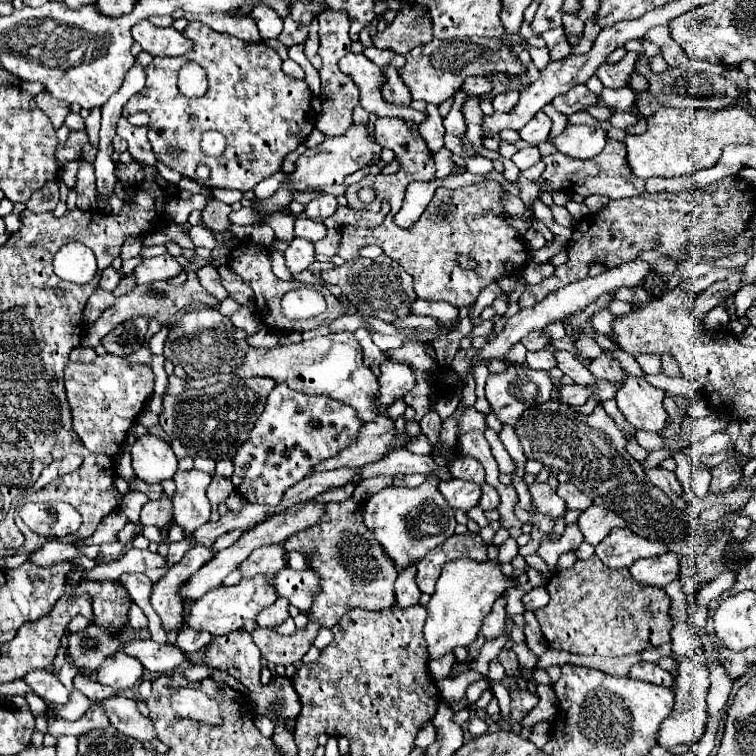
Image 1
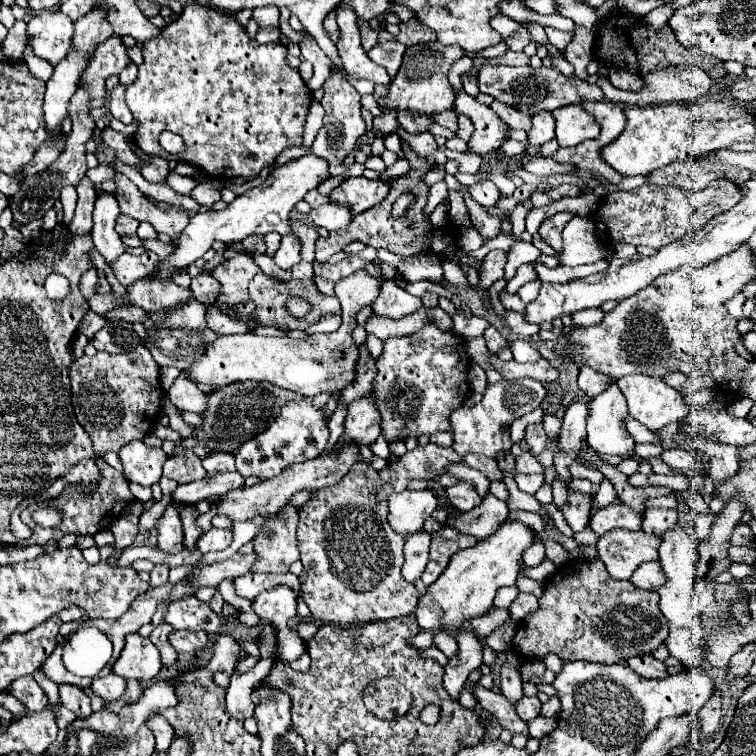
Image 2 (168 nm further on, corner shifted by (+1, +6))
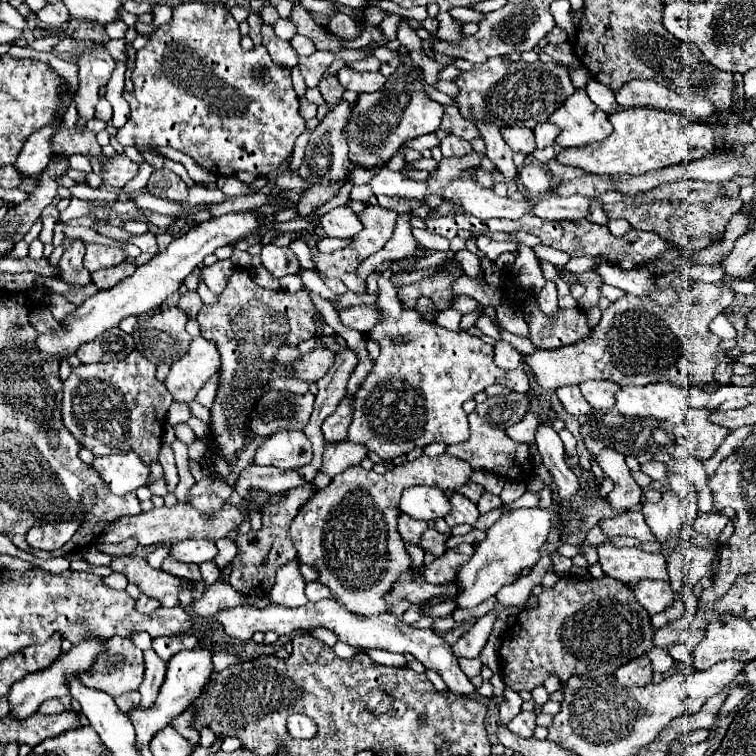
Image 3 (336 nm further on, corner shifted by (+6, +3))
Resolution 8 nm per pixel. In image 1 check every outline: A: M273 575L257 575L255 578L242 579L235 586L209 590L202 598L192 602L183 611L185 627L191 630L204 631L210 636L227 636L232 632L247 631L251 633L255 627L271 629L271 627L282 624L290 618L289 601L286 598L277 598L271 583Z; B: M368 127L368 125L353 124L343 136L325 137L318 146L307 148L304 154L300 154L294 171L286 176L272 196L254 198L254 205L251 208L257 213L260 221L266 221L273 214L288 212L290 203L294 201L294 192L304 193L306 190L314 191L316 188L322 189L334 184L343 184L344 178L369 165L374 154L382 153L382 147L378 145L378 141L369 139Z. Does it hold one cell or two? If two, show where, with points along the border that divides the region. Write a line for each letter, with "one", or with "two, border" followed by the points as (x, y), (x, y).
A: two, border (277, 599), (254, 619), (255, 626)
B: one

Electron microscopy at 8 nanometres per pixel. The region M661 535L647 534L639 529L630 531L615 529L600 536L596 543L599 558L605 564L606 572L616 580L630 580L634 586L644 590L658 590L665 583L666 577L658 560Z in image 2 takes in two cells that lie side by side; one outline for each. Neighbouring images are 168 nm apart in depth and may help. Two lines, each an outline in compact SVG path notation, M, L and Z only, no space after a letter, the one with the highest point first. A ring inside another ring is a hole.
M615 529L600 536L596 548L611 578L630 580L640 564L658 560L661 542L661 535L647 534L642 529Z
M659 560L640 564L630 579L637 588L656 591L665 583L665 580L665 573L662 571L661 562L659 562Z

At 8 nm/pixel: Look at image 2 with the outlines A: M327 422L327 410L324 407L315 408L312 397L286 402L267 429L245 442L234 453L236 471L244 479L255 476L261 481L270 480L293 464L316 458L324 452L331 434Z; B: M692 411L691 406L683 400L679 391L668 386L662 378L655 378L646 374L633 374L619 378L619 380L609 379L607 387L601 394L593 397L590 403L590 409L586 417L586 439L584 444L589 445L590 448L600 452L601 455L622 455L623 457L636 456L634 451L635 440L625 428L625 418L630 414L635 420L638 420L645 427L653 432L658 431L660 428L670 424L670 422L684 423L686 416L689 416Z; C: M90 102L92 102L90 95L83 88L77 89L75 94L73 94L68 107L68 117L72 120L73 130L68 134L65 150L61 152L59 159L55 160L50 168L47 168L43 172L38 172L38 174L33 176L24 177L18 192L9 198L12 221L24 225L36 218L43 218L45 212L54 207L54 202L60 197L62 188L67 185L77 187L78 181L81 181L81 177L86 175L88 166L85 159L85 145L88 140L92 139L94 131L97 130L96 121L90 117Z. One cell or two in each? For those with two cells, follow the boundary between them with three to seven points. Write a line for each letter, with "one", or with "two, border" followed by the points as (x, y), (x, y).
A: one
B: two, border (616, 381), (616, 385), (626, 401), (628, 413)
C: one

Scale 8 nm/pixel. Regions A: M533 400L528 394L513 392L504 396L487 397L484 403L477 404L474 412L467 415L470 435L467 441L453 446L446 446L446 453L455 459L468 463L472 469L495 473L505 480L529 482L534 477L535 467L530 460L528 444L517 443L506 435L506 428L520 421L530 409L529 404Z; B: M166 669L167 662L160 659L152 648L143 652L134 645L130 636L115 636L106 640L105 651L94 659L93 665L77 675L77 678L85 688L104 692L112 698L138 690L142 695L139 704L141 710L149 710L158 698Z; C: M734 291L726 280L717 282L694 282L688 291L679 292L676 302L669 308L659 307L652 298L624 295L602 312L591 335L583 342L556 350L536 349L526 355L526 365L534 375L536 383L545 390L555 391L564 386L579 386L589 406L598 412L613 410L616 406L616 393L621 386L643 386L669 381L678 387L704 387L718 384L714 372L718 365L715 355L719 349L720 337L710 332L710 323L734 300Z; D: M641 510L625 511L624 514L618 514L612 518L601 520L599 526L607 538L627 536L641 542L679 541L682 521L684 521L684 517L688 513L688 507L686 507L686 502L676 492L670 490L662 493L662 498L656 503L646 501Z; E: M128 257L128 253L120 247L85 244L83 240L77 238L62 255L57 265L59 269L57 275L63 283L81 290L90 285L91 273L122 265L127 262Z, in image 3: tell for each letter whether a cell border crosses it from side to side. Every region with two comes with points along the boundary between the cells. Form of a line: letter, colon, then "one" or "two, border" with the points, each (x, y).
A: one
B: two, border (143, 652), (144, 670), (141, 683), (137, 687), (138, 689)
C: two, border (578, 385), (584, 380), (589, 379), (613, 380), (621, 385)
D: two, border (642, 511), (645, 523), (657, 540)
E: two, border (85, 244), (82, 264), (90, 274)

